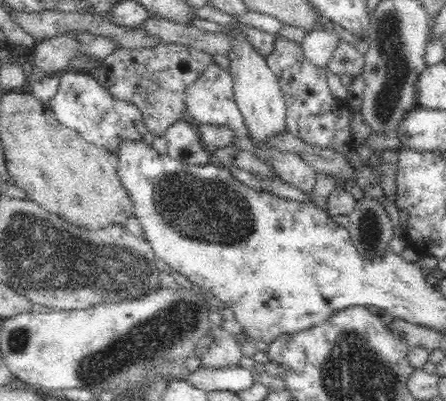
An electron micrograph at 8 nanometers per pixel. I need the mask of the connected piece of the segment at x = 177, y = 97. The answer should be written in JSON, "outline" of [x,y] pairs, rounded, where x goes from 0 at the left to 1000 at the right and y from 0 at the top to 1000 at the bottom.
{"outline":[[[370,110],[352,122],[321,127],[253,120],[200,172],[197,185],[244,237],[305,262],[339,342],[365,342],[388,299],[408,292],[415,214],[471,152],[469,135],[401,110]]]}

